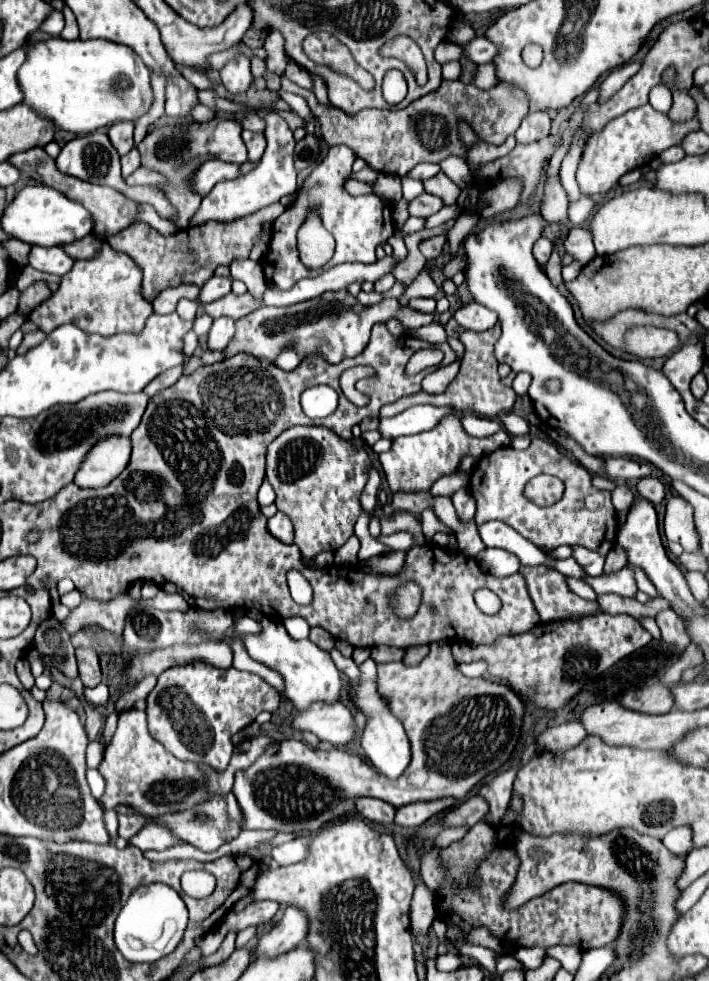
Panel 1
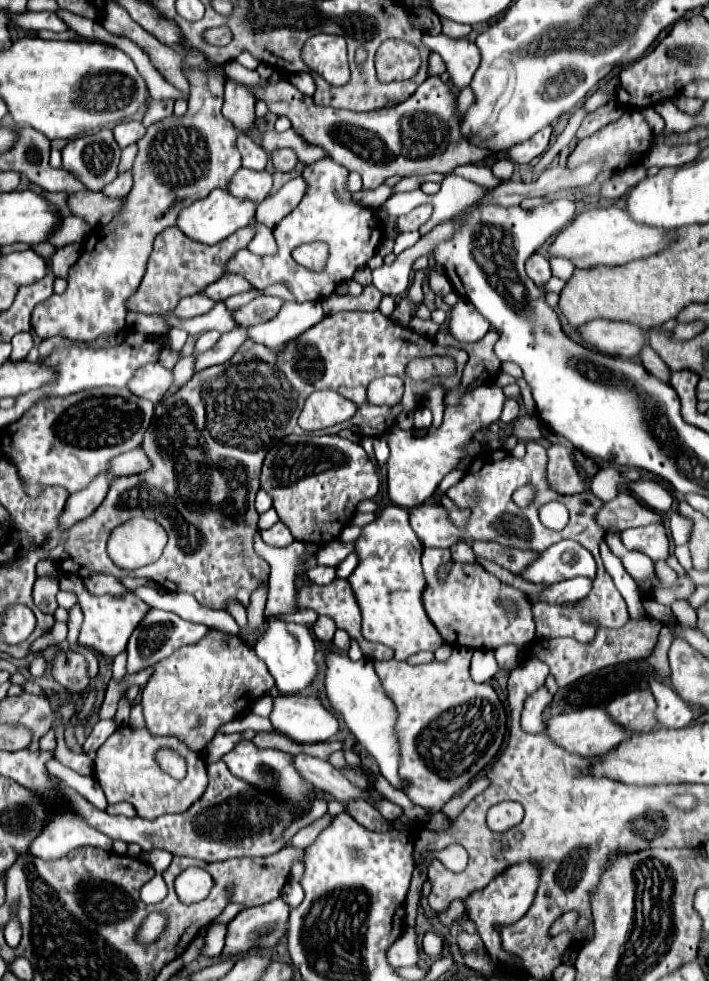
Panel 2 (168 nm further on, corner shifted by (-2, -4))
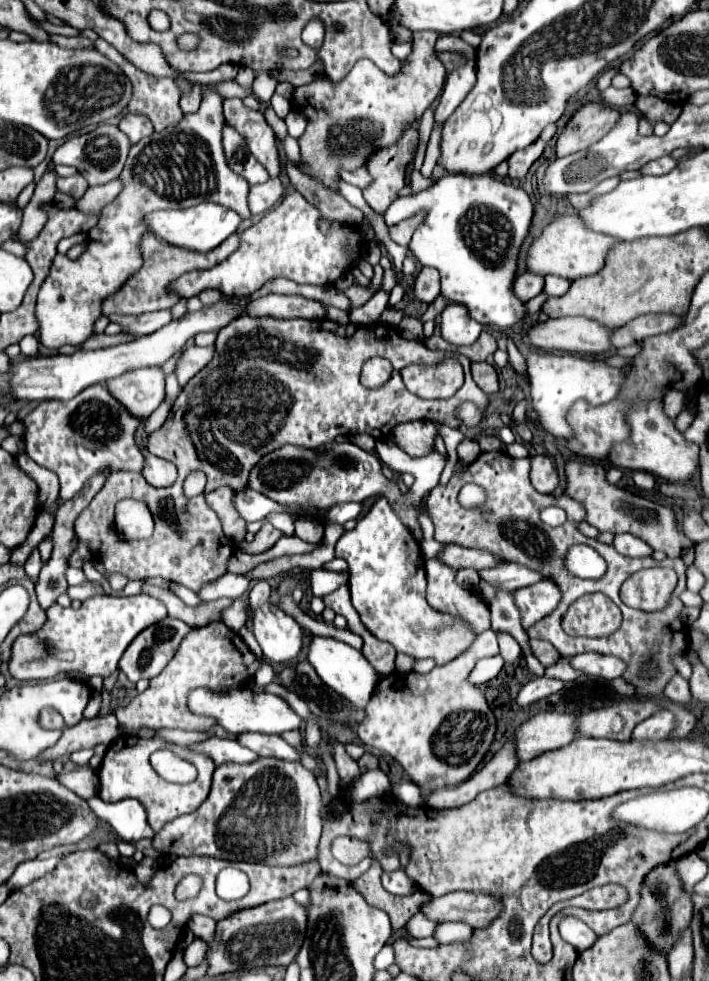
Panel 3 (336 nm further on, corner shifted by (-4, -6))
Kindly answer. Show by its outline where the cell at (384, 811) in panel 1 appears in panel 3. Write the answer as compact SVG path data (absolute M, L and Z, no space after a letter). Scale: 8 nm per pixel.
M241 734L239 742L243 742L243 746L255 750L259 756L265 758L277 758L277 760L285 760L285 762L301 762L299 750L295 746L291 746L289 742L285 742L281 736L277 734Z

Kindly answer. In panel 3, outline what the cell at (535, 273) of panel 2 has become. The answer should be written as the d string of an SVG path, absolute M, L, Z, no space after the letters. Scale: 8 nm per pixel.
M523 272L515 280L515 294L519 294L519 298L527 302L539 292L543 292L543 284L545 284L545 276L535 274L535 272Z

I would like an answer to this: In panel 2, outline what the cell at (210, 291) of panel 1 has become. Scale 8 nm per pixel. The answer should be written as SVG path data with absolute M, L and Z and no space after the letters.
M197 294L197 296L183 298L173 310L169 310L169 314L175 318L195 318L195 316L209 312L213 306L215 306L215 300L211 300L203 294Z

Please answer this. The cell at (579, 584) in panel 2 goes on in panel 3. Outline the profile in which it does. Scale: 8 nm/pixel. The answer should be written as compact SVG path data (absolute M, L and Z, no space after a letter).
M543 580L537 582L535 586L525 586L523 590L513 592L513 596L515 596L515 604L521 610L521 620L525 628L551 614L561 602L563 592L555 582Z

